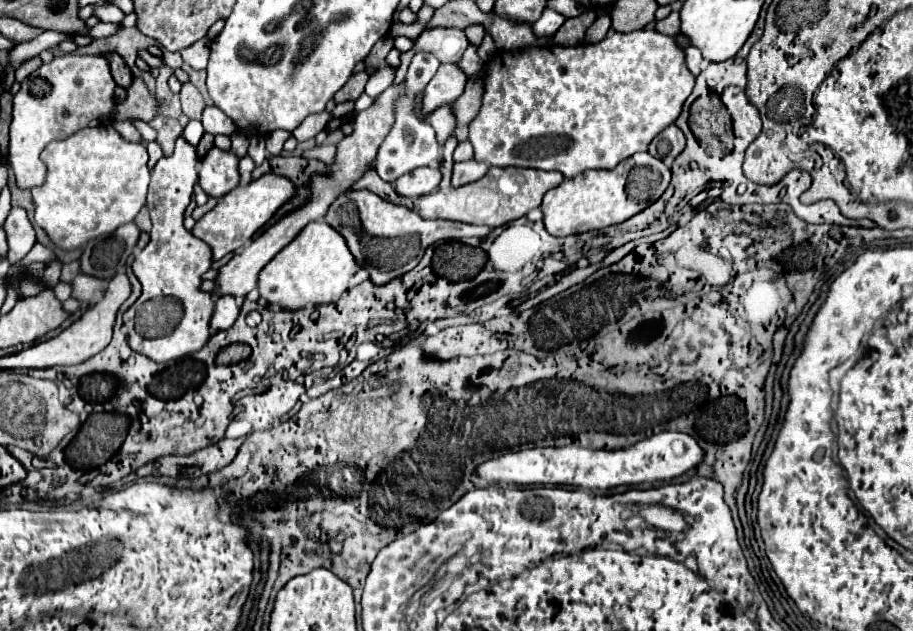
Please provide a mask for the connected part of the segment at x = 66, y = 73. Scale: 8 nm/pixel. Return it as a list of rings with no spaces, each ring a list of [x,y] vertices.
[[[75,53],[53,57],[51,63],[41,65],[21,83],[19,93],[13,97],[13,121],[9,131],[9,163],[21,189],[43,183],[47,167],[39,159],[39,153],[45,145],[65,139],[85,127],[103,125],[103,119],[107,123],[115,105],[115,87],[117,83],[111,77],[105,57]]]

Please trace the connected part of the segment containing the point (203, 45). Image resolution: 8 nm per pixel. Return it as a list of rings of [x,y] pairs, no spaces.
[[[205,37],[205,39],[193,43],[191,47],[187,47],[187,49],[183,51],[183,55],[189,55],[191,67],[207,67],[207,59],[209,59],[209,43],[211,43],[211,39]]]

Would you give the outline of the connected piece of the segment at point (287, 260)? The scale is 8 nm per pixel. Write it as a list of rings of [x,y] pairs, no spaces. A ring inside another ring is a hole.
[[[309,223],[281,255],[275,255],[259,273],[261,299],[281,303],[283,309],[301,309],[307,305],[325,305],[337,301],[347,289],[351,277],[361,265],[353,259],[345,239],[327,223]]]

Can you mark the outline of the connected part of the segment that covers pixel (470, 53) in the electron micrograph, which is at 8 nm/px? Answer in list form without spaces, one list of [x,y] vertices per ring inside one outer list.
[[[470,44],[458,62],[458,65],[467,73],[469,79],[472,79],[481,71],[484,62],[477,55],[477,48]]]

